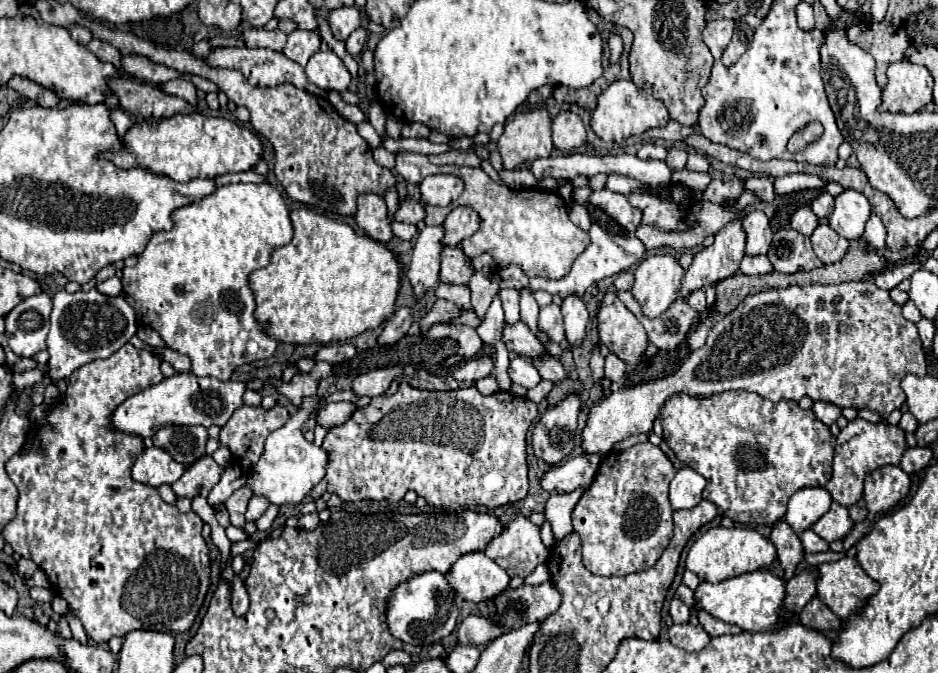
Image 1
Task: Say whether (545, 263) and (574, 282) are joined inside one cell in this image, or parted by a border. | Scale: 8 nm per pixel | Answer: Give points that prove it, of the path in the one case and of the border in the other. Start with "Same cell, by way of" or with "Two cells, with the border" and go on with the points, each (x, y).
Two cells, with the border (497, 269), (507, 268), (515, 264), (522, 269), (522, 272), (528, 278), (562, 279), (570, 273), (576, 258), (591, 244), (590, 235), (587, 232)

